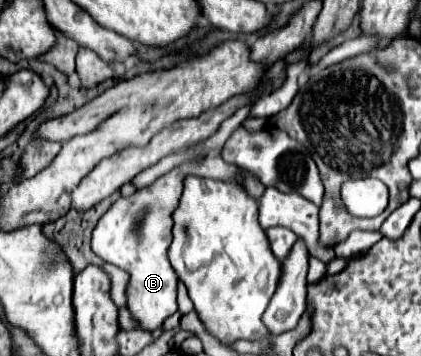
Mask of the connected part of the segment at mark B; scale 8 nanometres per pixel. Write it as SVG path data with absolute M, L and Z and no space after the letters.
M207 155L197 161L183 163L181 167L175 167L173 171L161 175L155 183L149 187L137 189L131 197L117 199L111 209L99 219L95 231L93 231L93 251L103 261L125 269L131 275L127 299L129 299L129 311L135 315L135 319L141 323L145 331L155 331L163 325L167 317L171 317L177 311L177 273L173 271L169 263L169 245L173 241L171 229L173 229L173 211L179 205L181 193L183 193L183 181L185 177L209 177L209 179L241 179L249 193L259 199L263 193L263 185L253 179L247 171L239 169L237 165L225 163L221 155Z

